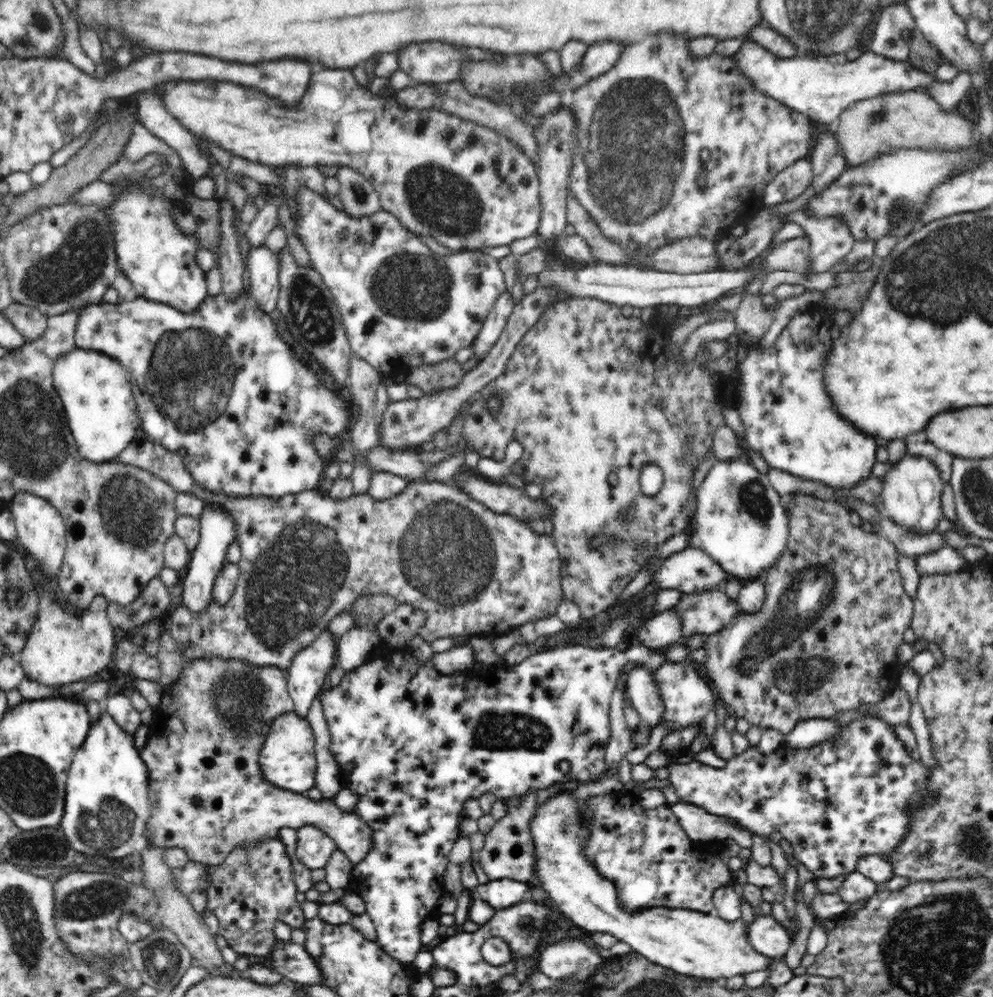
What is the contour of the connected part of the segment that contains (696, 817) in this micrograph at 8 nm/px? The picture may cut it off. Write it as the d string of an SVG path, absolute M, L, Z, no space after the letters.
M680 801L671 804L671 809L685 833L694 841L710 844L713 839L732 838L741 848L752 846L753 833L729 816L710 814L701 806Z

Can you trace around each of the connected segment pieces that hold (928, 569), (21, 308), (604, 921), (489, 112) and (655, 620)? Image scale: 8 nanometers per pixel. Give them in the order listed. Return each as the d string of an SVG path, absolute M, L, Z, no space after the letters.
M940 548L937 552L917 558L917 569L919 574L932 575L933 573L955 573L964 566L970 565L966 557L958 550Z
M17 301L9 305L5 310L5 316L27 341L39 339L47 327L48 318L39 309L32 308L31 305L20 304Z
M568 792L550 798L532 819L529 825L534 842L534 864L538 868L539 882L546 890L549 900L554 900L558 910L572 918L572 925L582 926L593 932L592 940L602 948L612 948L616 942L622 940L630 944L634 951L639 952L654 964L669 968L678 974L695 977L696 979L710 979L717 981L719 978L733 976L745 977L751 972L772 970L774 958L760 954L749 941L746 922L741 918L728 922L714 912L701 913L683 908L654 907L643 910L626 910L622 907L618 897L615 883L602 877L592 863L586 861L584 851L580 844L588 838L588 830L580 822L580 806L582 800L572 800Z
M428 83L424 85L430 85L432 89L436 89L437 100L439 100L436 108L443 110L444 113L454 114L460 118L475 121L476 124L485 125L489 129L495 129L497 133L509 137L537 166L538 156L535 129L527 123L524 123L519 116L515 116L511 112L511 108L493 104L484 98L473 97L460 83Z
M672 609L648 619L636 631L642 646L653 651L664 651L681 640L680 615Z

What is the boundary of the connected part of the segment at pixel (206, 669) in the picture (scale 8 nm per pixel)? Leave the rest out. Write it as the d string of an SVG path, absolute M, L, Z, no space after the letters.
M196 659L194 662L186 662L184 668L178 676L178 680L172 683L172 688L168 692L170 706L160 706L151 708L147 723L152 732L148 737L146 746L141 748L140 756L145 761L149 770L149 796L151 817L147 820L143 838L146 845L154 843L164 848L172 847L186 851L190 861L204 863L205 865L218 865L224 862L224 858L234 850L238 844L254 844L258 840L266 840L270 836L277 836L281 828L299 829L303 826L312 825L324 831L328 837L334 841L336 848L346 855L354 864L367 856L368 852L374 847L372 840L372 829L366 824L356 812L341 812L332 800L314 800L305 793L295 793L283 788L274 787L268 780L264 780L264 775L260 776L260 768L256 768L256 756L260 756L260 744L264 744L264 736L268 736L269 729L273 720L284 713L294 710L294 703L287 689L286 670L278 667L254 667L250 663L242 663L237 659Z

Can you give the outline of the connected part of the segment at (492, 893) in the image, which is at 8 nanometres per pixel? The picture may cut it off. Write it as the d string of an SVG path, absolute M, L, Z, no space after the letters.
M498 879L478 885L474 890L478 898L485 900L495 910L521 903L526 900L529 892L529 882L518 882L512 879Z

